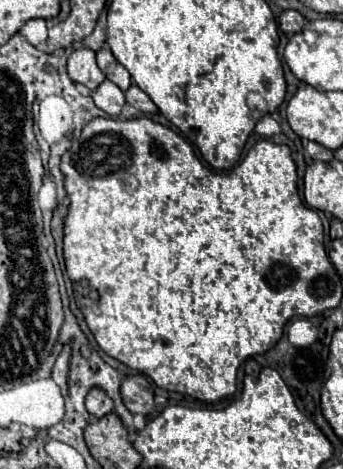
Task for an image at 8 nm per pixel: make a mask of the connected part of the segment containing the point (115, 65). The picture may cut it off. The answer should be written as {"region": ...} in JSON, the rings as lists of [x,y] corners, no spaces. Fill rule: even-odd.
{"region":[[[101,48],[97,52],[97,66],[101,66],[101,72],[107,76],[107,80],[117,84],[123,92],[131,86],[129,72],[115,60],[115,56],[111,54],[109,48]]]}

